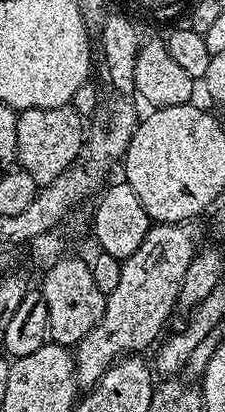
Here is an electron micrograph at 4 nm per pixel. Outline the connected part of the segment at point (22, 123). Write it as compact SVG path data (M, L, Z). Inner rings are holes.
M69 104L57 108L29 108L17 114L18 165L33 176L40 188L53 184L82 155L85 141L85 118Z

